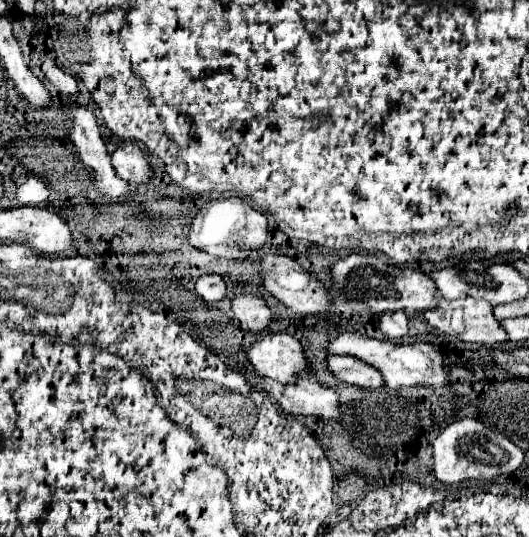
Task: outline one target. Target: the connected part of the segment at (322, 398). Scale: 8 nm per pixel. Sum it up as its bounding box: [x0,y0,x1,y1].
[268,377,338,419]

